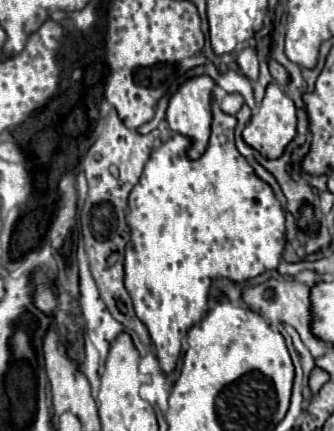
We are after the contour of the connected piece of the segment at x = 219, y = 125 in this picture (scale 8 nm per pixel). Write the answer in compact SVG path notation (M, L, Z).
M213 102L213 126L211 126L211 138L209 138L209 146L207 150L203 152L203 156L199 160L189 160L187 158L187 146L189 146L189 140L183 138L183 136L173 136L169 138L167 142L159 144L153 152L151 152L151 160L145 164L145 170L143 170L143 176L139 178L139 184L131 190L129 194L129 214L127 214L127 224L131 228L131 240L127 244L127 250L125 250L125 286L133 298L133 306L135 306L135 314L137 318L147 326L149 330L149 336L157 348L157 360L159 360L159 368L165 372L165 374L171 374L175 364L177 364L177 358L181 354L181 340L183 336L189 332L189 328L193 324L197 324L203 314L207 312L207 300L209 300L209 288L215 280L219 278L227 278L235 284L241 284L245 280L251 280L267 270L275 270L277 264L279 264L279 258L281 258L281 252L285 248L285 212L283 208L279 206L279 200L275 198L273 190L255 176L253 168L247 164L247 160L237 152L235 148L235 140L233 140L233 130L235 130L235 116L229 116L229 114L223 114L217 106L217 102Z

